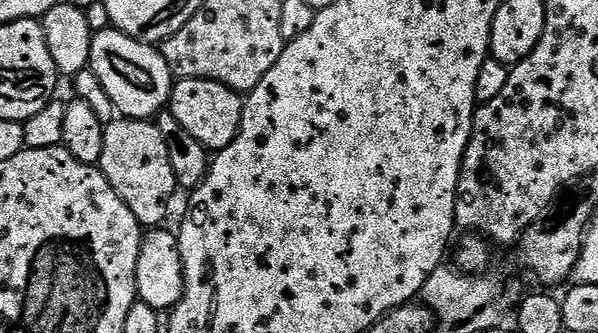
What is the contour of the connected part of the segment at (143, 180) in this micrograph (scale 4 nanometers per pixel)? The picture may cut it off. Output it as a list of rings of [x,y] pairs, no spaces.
[[[116,118],[103,129],[101,158],[97,165],[100,172],[113,186],[113,190],[133,210],[133,218],[150,230],[160,227],[167,216],[167,203],[177,192],[173,166],[169,163],[169,150],[161,138],[158,123],[151,120]]]

